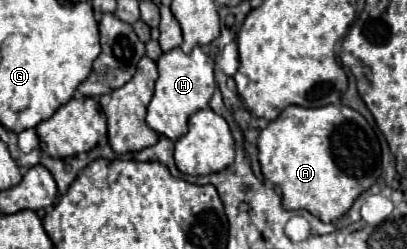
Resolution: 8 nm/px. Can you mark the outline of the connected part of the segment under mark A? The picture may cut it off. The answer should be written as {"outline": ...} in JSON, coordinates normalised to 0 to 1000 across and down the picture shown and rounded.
{"outline":[[[732,422],[703,430],[678,486],[663,486],[634,550],[634,639],[644,703],[693,767],[693,831],[708,847],[747,839],[796,896],[835,880],[885,775],[909,759],[934,711],[934,582],[904,486],[850,422],[801,422],[752,438]]]}

